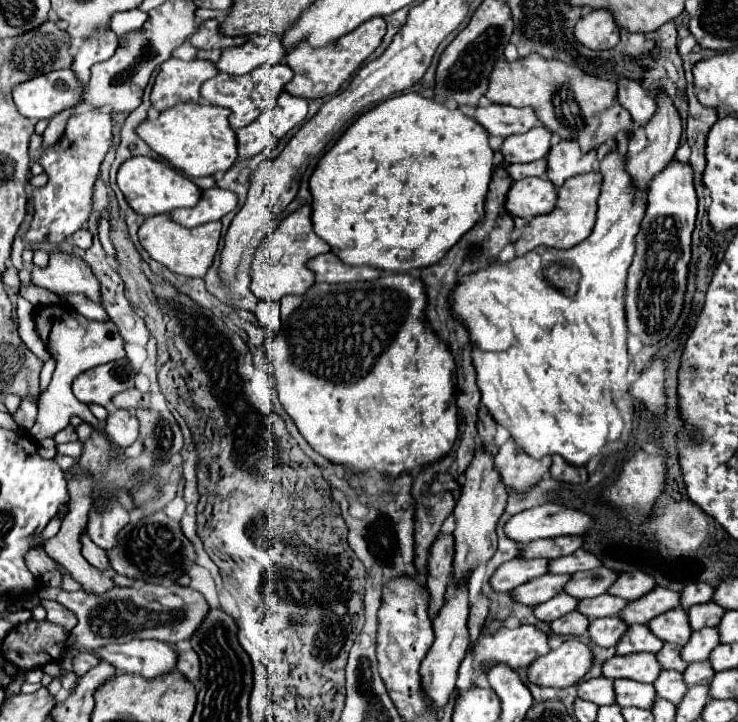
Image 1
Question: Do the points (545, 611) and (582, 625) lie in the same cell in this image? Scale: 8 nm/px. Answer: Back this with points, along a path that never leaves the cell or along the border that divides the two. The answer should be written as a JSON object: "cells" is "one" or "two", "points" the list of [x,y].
{"cells":"two","points":[[549,624],[552,621],[555,621],[556,619],[559,619],[560,617],[563,617],[564,615],[571,613],[572,611],[575,611]]}

